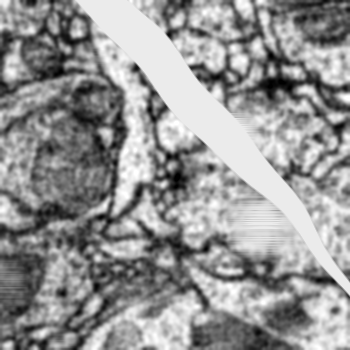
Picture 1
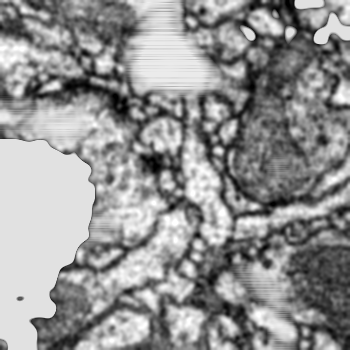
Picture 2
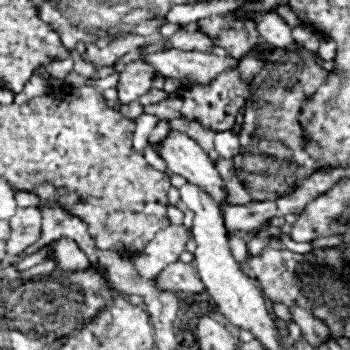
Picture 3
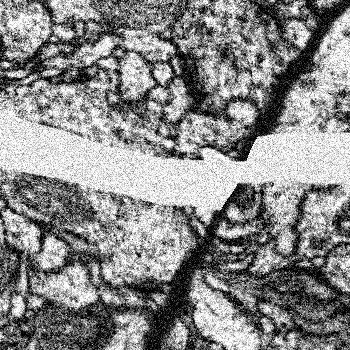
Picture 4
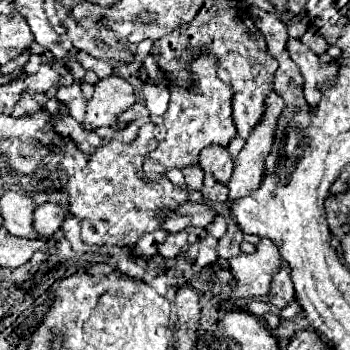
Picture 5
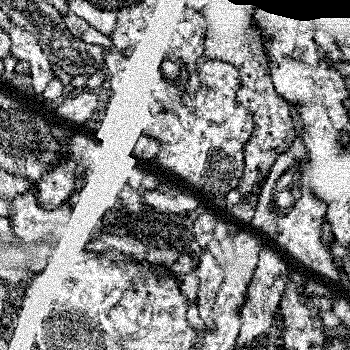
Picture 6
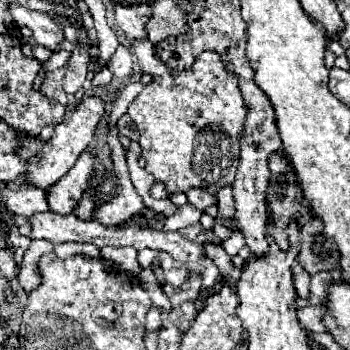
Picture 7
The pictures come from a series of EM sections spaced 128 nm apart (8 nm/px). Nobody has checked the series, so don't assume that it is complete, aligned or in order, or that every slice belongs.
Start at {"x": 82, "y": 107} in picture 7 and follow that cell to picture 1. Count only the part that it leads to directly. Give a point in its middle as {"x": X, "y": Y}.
{"x": 191, "y": 48}

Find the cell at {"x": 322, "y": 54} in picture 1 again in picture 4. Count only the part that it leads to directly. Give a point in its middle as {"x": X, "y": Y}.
{"x": 25, "y": 25}

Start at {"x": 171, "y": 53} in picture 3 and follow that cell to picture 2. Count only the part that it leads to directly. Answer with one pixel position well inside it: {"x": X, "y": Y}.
{"x": 232, "y": 81}

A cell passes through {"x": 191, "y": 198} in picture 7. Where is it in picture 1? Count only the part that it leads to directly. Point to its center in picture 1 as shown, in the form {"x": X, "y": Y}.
{"x": 106, "y": 134}

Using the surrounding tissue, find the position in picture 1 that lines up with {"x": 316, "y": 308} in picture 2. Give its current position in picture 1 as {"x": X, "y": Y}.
{"x": 22, "y": 318}

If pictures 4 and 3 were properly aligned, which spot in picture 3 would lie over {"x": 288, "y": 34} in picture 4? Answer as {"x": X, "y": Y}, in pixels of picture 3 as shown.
{"x": 272, "y": 41}

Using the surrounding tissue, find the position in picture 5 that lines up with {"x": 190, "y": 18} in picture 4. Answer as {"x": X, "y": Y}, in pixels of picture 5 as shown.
{"x": 176, "y": 30}

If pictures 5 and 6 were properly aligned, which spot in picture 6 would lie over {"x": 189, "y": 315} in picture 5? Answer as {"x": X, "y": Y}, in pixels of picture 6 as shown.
{"x": 224, "y": 306}

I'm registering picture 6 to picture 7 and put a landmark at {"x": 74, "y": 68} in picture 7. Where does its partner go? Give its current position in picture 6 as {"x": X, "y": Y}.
{"x": 45, "y": 80}

